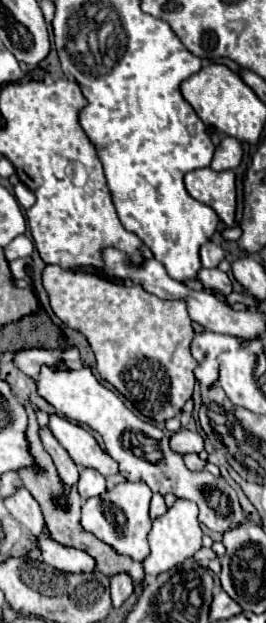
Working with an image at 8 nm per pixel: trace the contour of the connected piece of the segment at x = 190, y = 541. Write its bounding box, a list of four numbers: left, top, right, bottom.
[143,500,203,578]

